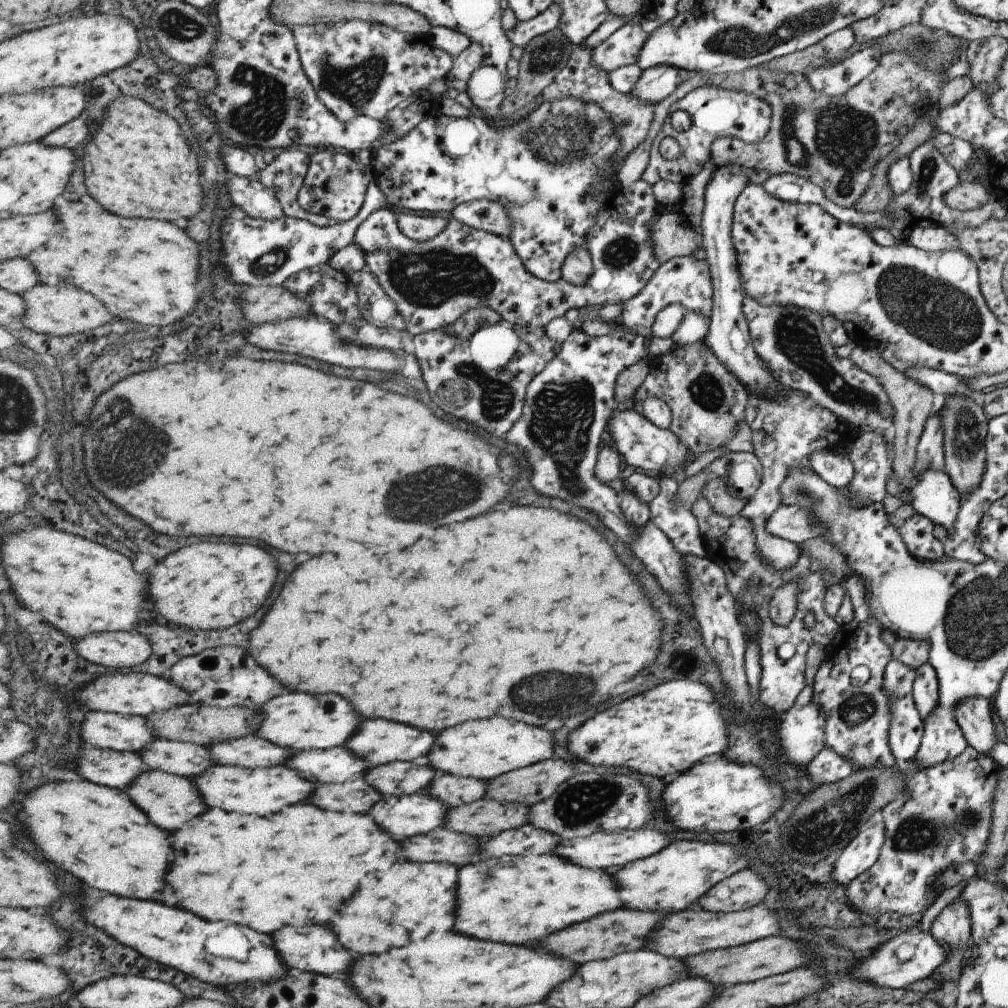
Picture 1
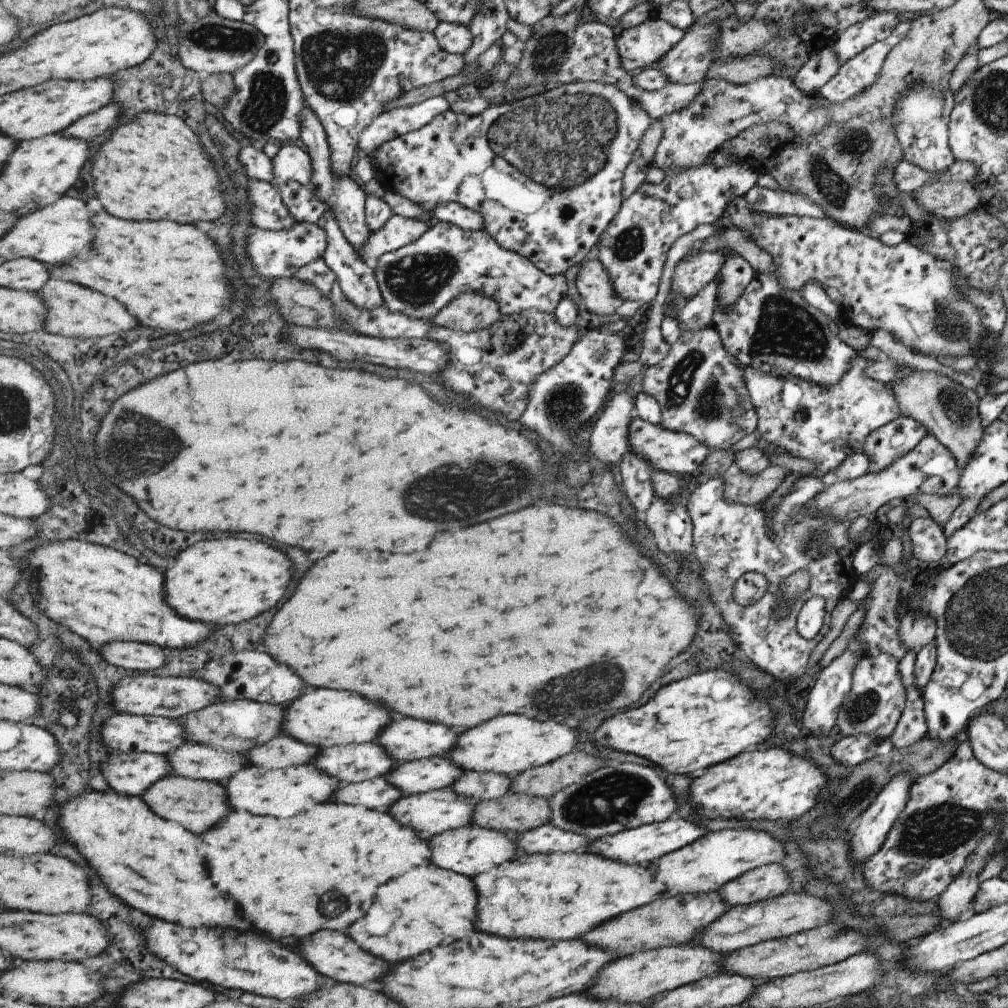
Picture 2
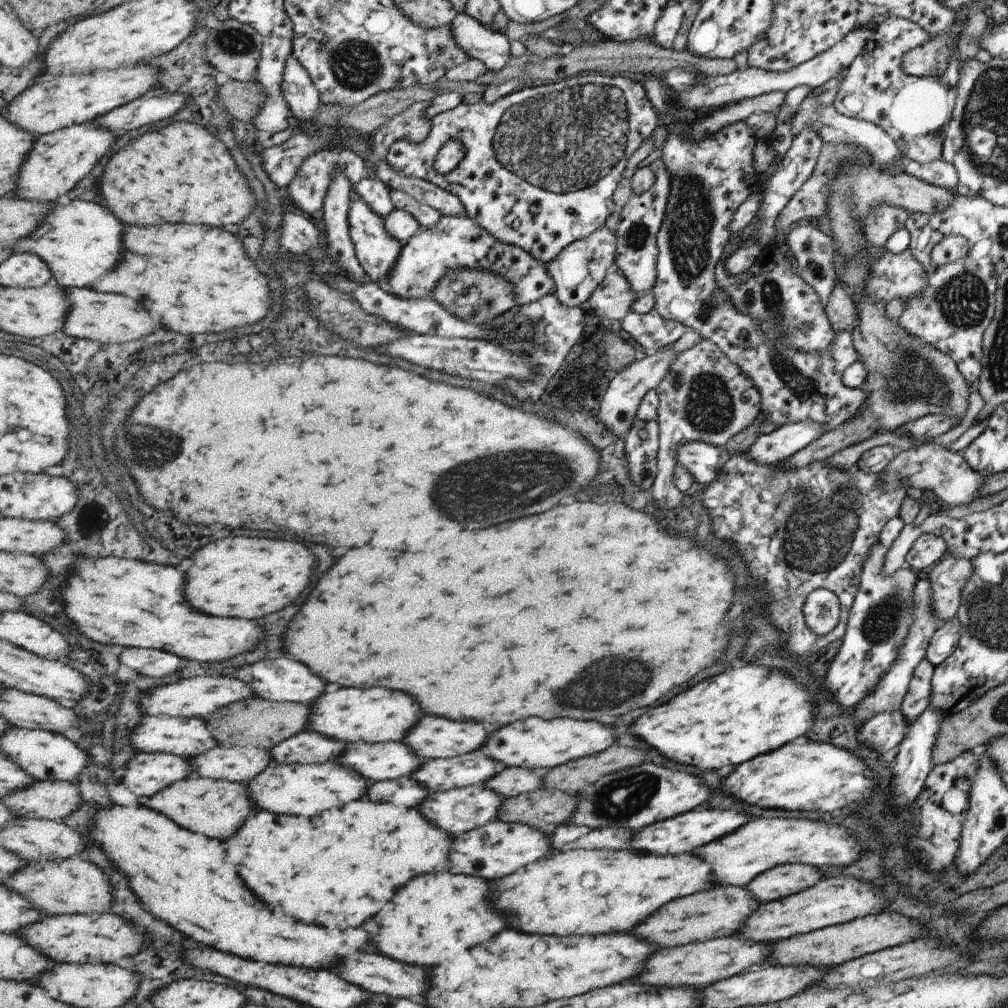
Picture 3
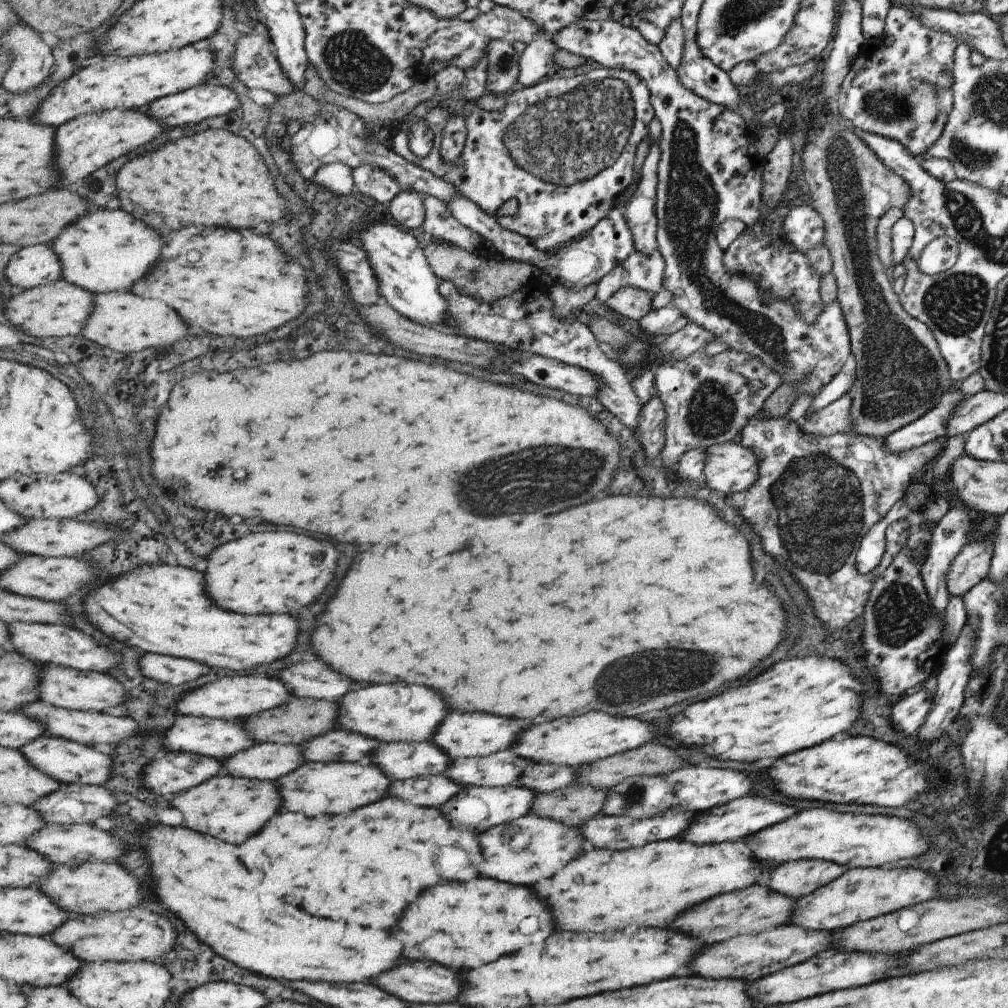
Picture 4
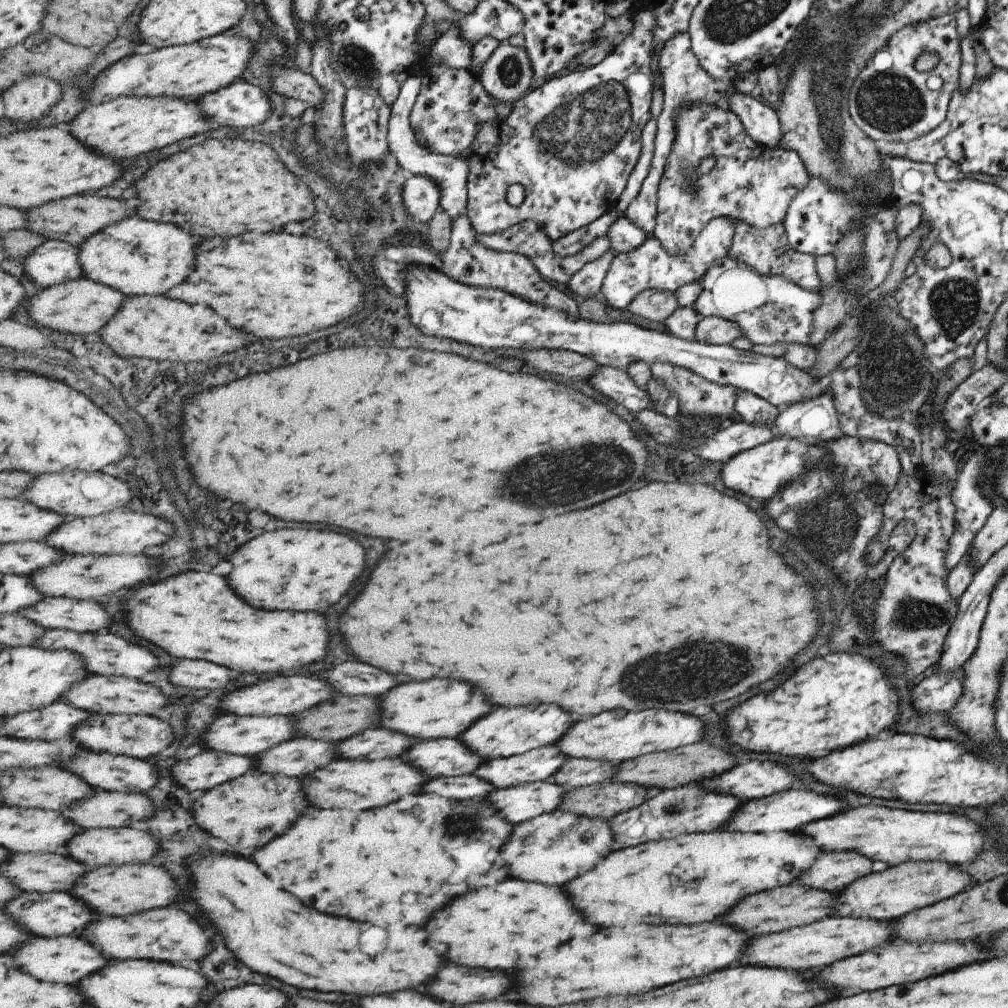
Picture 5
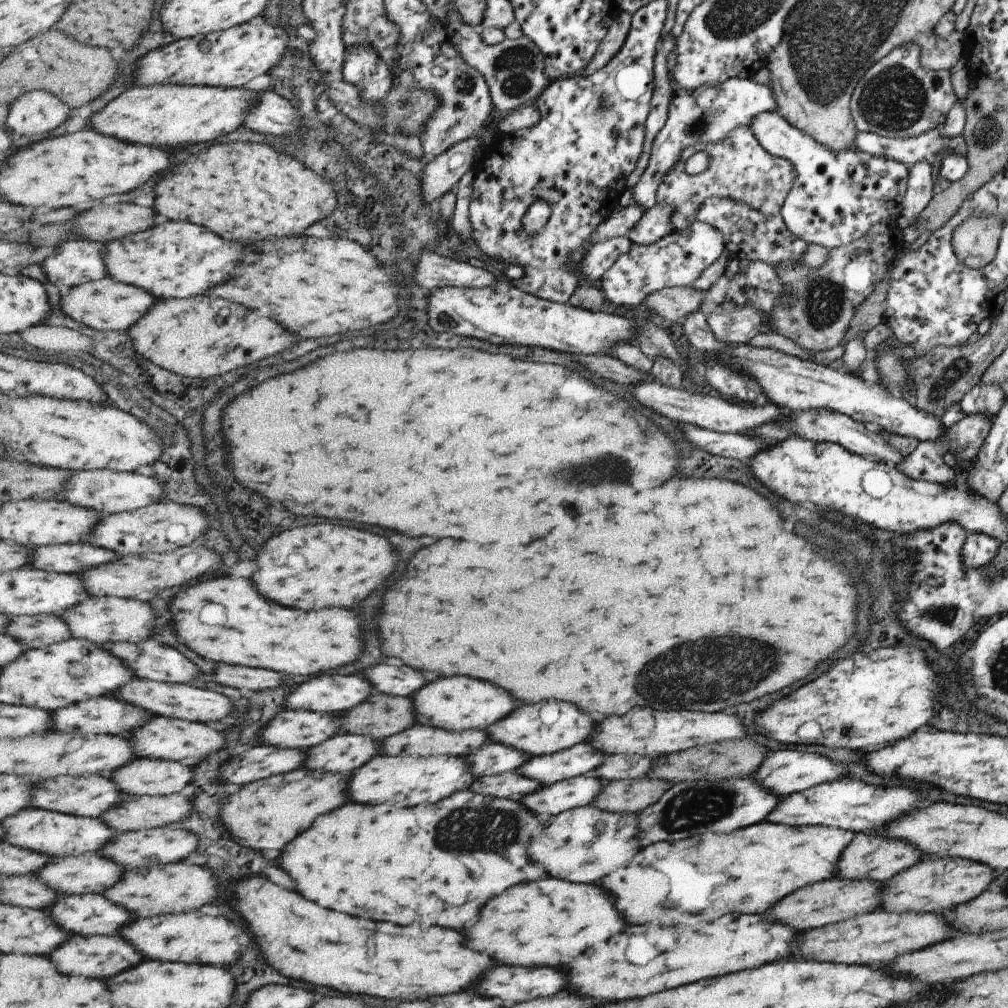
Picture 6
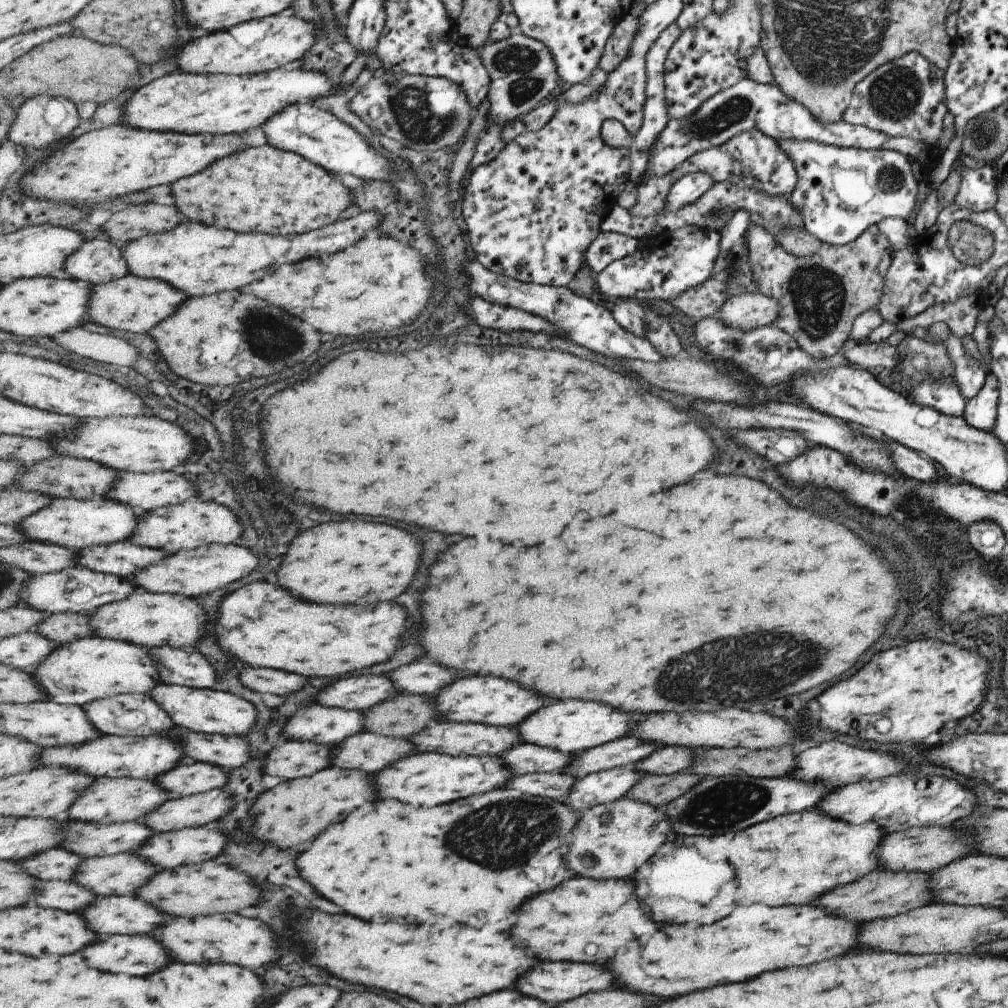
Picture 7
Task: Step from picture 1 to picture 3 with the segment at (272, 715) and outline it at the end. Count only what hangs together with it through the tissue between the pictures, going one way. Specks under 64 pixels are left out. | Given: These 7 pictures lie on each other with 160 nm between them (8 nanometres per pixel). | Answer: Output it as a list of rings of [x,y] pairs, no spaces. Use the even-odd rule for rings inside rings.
[[[339,688],[323,694],[311,704],[311,708],[313,712],[307,729],[342,743],[403,742],[406,734],[417,726],[421,718],[421,710],[409,694],[393,692],[387,688]]]

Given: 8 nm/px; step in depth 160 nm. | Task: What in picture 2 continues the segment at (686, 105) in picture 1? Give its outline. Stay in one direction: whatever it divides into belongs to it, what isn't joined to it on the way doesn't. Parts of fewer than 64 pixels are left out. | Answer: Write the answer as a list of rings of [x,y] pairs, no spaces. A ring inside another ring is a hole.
[[[767,75],[744,85],[703,78],[692,102],[681,112],[672,112],[662,120],[664,135],[655,153],[654,166],[664,171],[699,168],[723,141],[769,121],[785,123],[801,138],[813,136],[829,122],[826,111],[817,107],[809,94],[795,88],[791,78],[779,75]]]

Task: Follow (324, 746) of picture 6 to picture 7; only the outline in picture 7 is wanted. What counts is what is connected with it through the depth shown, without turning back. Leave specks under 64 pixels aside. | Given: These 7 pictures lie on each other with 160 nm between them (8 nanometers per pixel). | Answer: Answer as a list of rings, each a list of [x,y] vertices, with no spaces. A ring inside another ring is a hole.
[[[363,731],[332,750],[332,764],[341,769],[378,773],[387,765],[417,753],[409,739],[395,739]]]

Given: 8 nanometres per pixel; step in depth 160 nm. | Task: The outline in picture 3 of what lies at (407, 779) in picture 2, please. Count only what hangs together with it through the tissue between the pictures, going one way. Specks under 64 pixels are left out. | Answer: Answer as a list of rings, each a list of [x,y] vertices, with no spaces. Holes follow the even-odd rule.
[[[481,750],[453,758],[429,759],[409,777],[431,793],[485,783],[503,767]]]

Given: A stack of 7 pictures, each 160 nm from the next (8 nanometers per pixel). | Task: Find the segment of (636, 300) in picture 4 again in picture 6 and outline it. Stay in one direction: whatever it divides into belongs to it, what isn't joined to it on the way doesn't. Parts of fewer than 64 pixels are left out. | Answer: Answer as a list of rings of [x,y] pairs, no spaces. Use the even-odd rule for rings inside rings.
[[[667,287],[654,292],[643,302],[647,309],[671,322],[680,322],[685,315],[701,307],[706,292],[698,292],[689,287]]]

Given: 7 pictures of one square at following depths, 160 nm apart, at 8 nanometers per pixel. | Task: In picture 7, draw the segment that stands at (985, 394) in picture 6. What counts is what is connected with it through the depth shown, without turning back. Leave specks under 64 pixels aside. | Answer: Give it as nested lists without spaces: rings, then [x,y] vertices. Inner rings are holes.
[[[915,327],[907,333],[907,337],[915,337],[921,342],[928,342],[931,344],[943,344],[947,358],[951,360],[951,368],[953,368],[952,378],[961,392],[961,396],[965,401],[969,401],[977,392],[979,388],[985,383],[986,374],[981,367],[979,361],[969,356],[965,347],[962,345],[963,337],[959,338],[949,332],[946,340],[935,341],[929,338],[927,334],[929,328]]]

